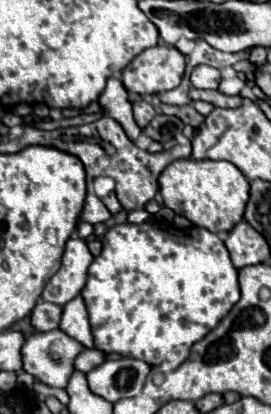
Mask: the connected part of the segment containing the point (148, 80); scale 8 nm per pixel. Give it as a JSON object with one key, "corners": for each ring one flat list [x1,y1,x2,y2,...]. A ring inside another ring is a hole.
{"corners":[[152,46,140,52,124,70,122,82,128,92,160,94,180,84,186,68,186,56,176,48]]}

